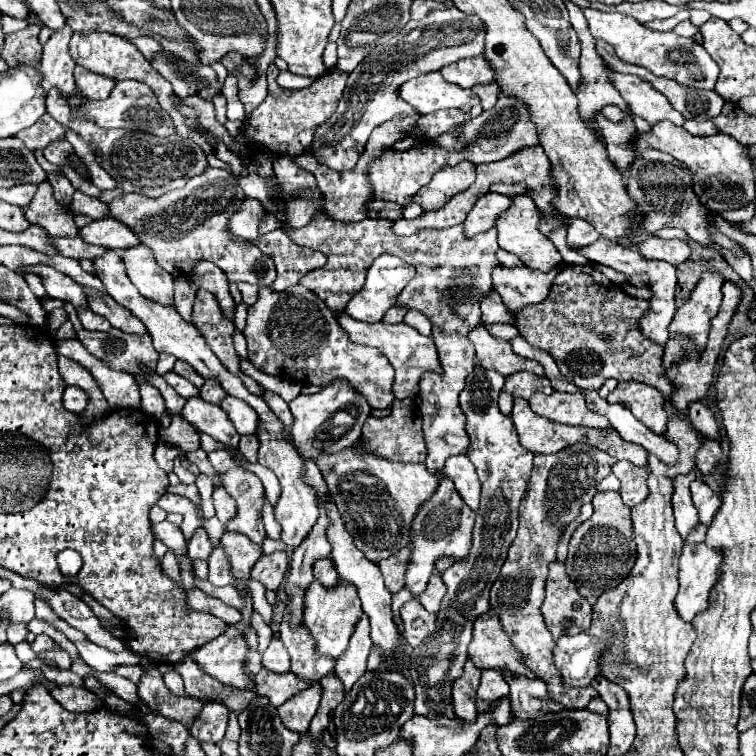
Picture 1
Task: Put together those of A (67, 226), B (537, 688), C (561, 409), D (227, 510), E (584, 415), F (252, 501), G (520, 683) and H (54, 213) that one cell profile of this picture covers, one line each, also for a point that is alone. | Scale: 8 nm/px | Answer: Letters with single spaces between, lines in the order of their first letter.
A H
B G
C E
D
F

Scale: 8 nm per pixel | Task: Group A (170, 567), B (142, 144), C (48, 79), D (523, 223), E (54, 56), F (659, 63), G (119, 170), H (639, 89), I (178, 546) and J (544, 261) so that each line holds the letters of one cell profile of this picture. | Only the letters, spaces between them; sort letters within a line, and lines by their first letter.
A
B G
C E
D J
F
H
I

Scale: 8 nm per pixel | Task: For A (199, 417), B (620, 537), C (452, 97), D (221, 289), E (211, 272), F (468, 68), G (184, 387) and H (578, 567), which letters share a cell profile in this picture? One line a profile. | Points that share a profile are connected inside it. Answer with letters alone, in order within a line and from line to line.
A
B H
C
D E
F
G

